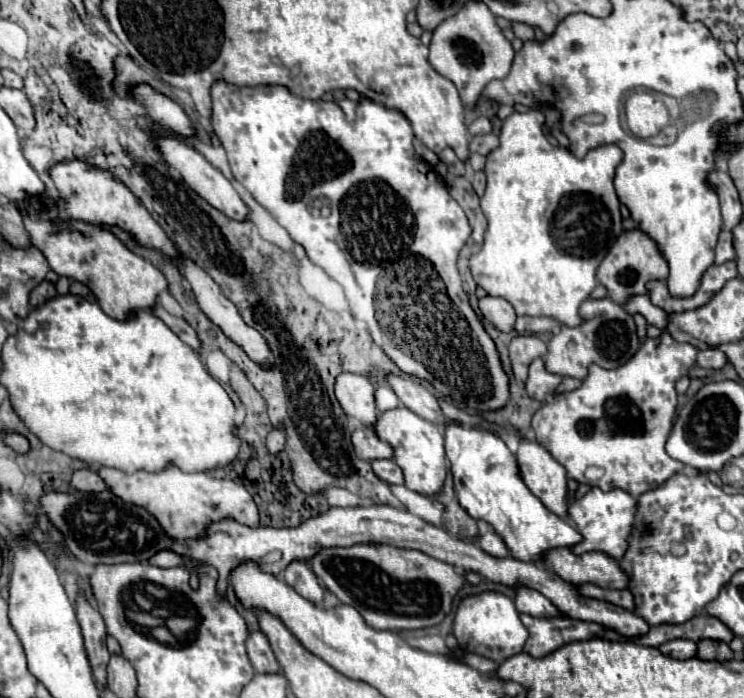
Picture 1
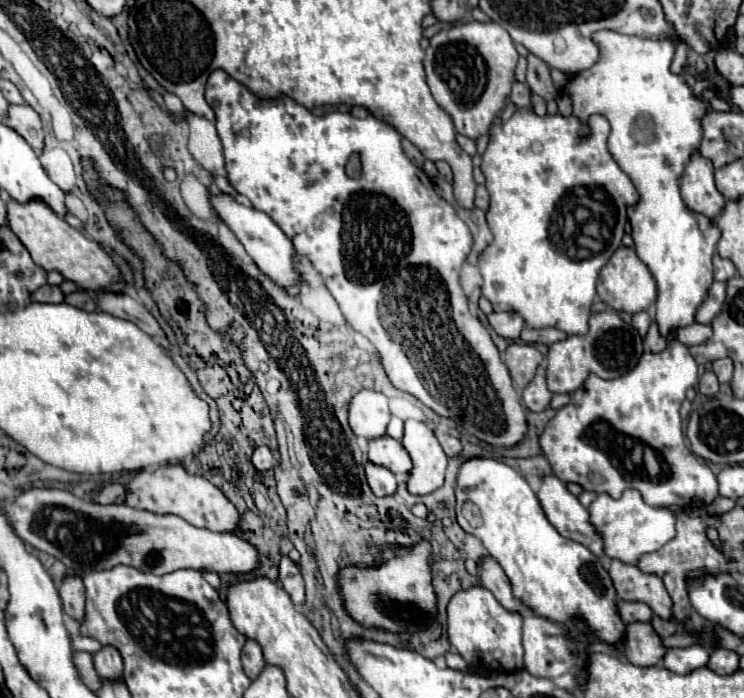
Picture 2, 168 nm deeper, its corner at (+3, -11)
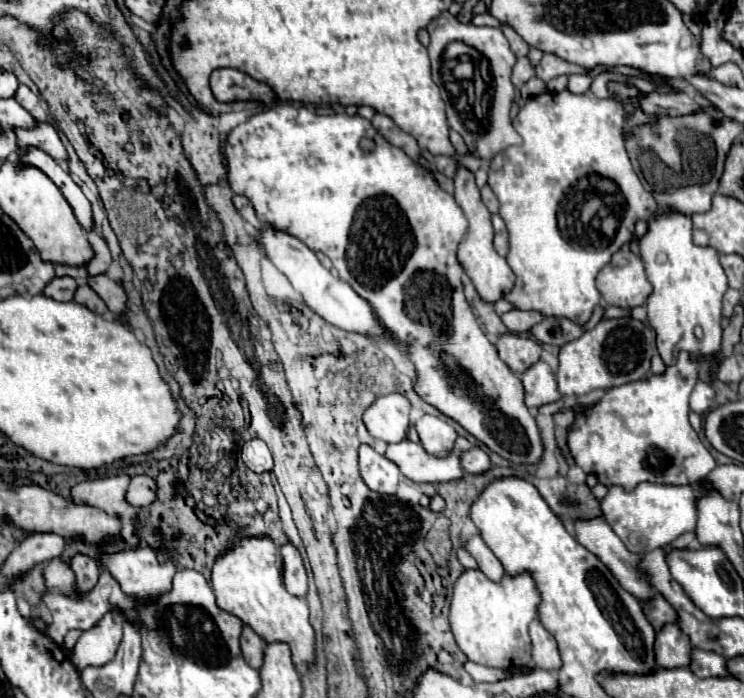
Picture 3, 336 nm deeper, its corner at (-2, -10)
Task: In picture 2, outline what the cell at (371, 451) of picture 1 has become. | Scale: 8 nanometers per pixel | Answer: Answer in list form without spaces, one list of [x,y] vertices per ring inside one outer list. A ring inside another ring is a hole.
[[[387,435],[369,441],[367,457],[371,463],[387,467],[395,475],[407,475],[407,471],[411,469],[411,459],[407,451],[401,447],[399,441]]]

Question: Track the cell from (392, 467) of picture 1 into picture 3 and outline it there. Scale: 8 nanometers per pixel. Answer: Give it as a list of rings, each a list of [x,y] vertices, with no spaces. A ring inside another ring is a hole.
[[[362,444],[358,450],[358,464],[360,476],[370,490],[380,494],[396,494],[400,470],[392,460],[378,454],[372,446]]]

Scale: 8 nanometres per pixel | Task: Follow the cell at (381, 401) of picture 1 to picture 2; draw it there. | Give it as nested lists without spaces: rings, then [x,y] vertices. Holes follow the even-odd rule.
[[[391,417],[389,425],[387,425],[387,435],[393,439],[401,439],[403,437],[403,421],[399,417]]]

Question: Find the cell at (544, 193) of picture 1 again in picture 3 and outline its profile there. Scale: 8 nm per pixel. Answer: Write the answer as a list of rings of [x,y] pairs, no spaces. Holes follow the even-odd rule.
[[[562,90],[562,92],[544,92],[538,94],[534,98],[530,98],[518,112],[518,116],[514,118],[514,130],[524,136],[524,142],[520,146],[510,146],[504,152],[500,152],[492,162],[490,162],[490,172],[488,172],[488,186],[492,188],[492,192],[496,194],[498,202],[500,202],[500,216],[506,222],[508,234],[510,234],[510,252],[506,256],[508,266],[512,268],[512,272],[516,274],[516,286],[514,290],[506,296],[508,302],[512,302],[516,308],[520,310],[536,310],[542,312],[544,316],[564,316],[572,322],[584,324],[588,322],[594,306],[600,302],[600,292],[596,288],[596,274],[610,262],[612,254],[616,250],[620,250],[624,244],[628,244],[634,236],[634,226],[638,220],[650,222],[656,218],[658,214],[658,204],[652,198],[652,194],[648,194],[640,182],[640,178],[636,176],[628,154],[624,150],[624,106],[614,100],[614,98],[596,98],[592,92],[586,94],[572,94],[570,90]]]

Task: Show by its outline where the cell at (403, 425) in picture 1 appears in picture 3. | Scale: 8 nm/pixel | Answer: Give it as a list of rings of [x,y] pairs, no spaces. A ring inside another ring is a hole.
[[[424,414],[416,422],[416,430],[426,452],[434,456],[448,456],[454,448],[454,440],[458,438],[456,430],[446,420],[430,414]]]

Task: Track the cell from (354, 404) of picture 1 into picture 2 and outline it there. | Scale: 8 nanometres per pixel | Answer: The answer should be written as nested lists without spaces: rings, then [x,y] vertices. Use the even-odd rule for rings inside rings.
[[[363,389],[353,395],[349,403],[349,425],[357,437],[383,437],[389,423],[389,415],[391,413],[387,407],[387,397],[377,391]]]

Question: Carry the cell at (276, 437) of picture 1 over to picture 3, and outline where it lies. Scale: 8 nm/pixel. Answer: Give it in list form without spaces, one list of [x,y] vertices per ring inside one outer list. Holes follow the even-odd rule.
[[[252,438],[244,442],[244,446],[240,448],[240,456],[242,456],[242,462],[258,474],[272,470],[272,454],[260,438]]]

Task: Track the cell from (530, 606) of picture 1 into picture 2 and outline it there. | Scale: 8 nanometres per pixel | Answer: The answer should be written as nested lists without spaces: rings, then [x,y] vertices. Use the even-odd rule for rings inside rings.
[[[489,555],[481,557],[477,565],[479,565],[479,571],[481,571],[483,587],[487,587],[507,611],[519,613],[519,615],[531,611],[521,599],[515,599],[515,595],[511,591],[511,581],[507,579],[505,571],[501,569],[501,565],[493,557],[489,557]]]

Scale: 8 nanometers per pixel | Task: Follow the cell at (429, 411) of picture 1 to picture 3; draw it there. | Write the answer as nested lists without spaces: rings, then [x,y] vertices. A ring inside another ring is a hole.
[[[472,448],[470,452],[462,454],[462,466],[468,474],[484,474],[492,468],[492,462],[490,462],[490,456],[484,450]]]

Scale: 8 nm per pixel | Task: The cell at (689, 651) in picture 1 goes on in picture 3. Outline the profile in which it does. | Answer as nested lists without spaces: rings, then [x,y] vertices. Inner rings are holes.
[[[694,650],[690,670],[698,678],[722,678],[722,676],[728,676],[726,660],[720,658],[720,654],[712,654],[712,652],[706,652],[706,650]]]

